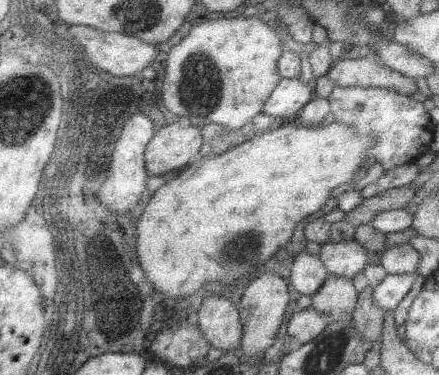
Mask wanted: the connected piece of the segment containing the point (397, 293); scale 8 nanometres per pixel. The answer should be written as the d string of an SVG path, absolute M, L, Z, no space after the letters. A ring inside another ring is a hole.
M417 272L412 274L387 274L376 286L371 287L372 302L378 305L378 308L381 308L383 312L392 313L412 286L416 274Z

